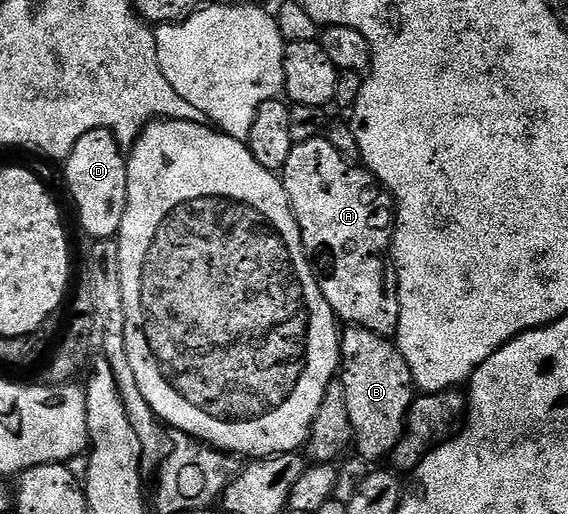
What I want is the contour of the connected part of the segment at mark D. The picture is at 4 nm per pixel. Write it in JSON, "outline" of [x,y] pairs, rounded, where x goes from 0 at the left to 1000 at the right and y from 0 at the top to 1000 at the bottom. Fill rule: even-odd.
{"outline":[[[185,247],[144,259],[111,325],[120,372],[134,393],[141,442],[157,457],[157,467],[204,465],[213,455],[215,422],[225,397],[225,313],[220,288],[211,284],[201,259]]]}

